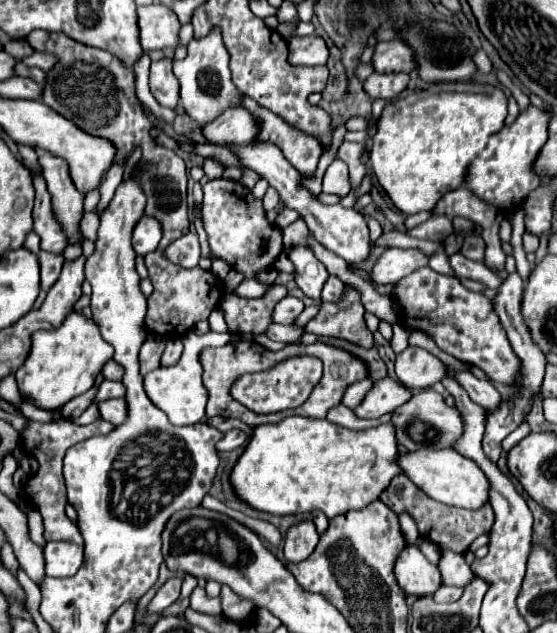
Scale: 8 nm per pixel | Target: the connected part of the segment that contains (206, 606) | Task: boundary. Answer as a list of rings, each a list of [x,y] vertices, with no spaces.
[[[195,587],[193,593],[191,593],[191,609],[201,611],[201,613],[219,615],[219,613],[221,613],[221,603],[219,603],[219,599],[209,599],[209,597],[205,595],[205,589]]]

